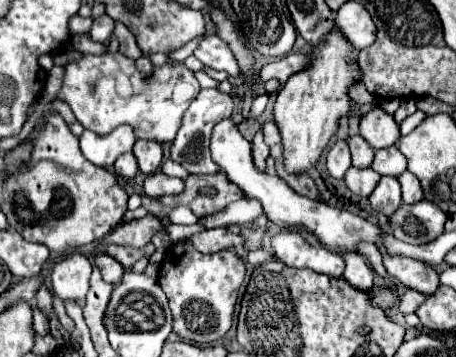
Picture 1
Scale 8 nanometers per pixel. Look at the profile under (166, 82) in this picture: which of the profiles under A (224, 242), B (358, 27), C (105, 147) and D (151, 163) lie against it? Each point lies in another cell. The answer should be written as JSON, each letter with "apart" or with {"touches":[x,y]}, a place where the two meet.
{"A":"apart","B":"apart","C":{"touches":[113,130]},"D":{"touches":[149,140]}}

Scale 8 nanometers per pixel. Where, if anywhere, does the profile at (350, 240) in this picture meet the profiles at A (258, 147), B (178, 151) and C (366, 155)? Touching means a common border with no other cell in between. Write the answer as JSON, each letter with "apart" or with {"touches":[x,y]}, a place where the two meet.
{"A":{"touches":[253,159]},"B":{"touches":[209,147]},"C":"apart"}

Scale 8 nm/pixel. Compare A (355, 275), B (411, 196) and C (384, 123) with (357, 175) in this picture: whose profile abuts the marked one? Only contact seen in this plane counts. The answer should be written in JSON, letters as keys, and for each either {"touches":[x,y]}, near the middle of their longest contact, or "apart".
{"A":"apart","B":"apart","C":"apart"}

